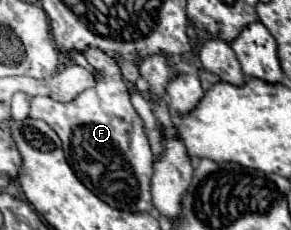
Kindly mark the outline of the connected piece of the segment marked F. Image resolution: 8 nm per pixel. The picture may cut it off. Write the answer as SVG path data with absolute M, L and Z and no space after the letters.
M86 48L82 54L88 54L88 64L100 74L96 86L88 88L68 104L56 102L48 96L34 96L30 100L30 118L44 120L60 136L70 168L98 198L120 210L150 212L154 154L142 120L130 102L130 92L124 84L120 66L100 48Z

